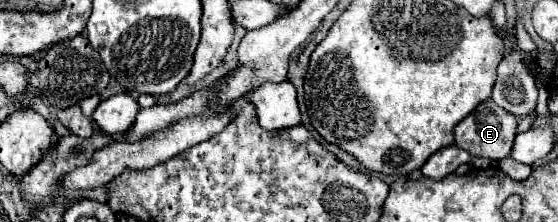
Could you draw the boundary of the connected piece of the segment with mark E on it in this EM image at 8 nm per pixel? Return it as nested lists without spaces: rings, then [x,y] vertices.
[[[491,98],[483,100],[467,118],[463,118],[455,126],[455,144],[463,150],[467,150],[473,156],[489,158],[489,160],[501,160],[509,156],[513,140],[517,136],[517,118],[503,108],[499,108]]]

